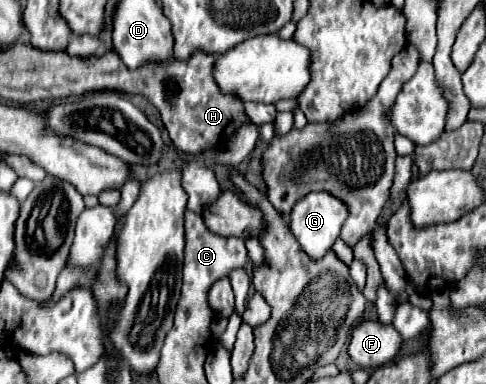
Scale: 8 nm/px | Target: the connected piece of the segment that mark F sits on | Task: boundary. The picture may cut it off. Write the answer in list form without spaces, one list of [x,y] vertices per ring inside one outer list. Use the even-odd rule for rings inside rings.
[[[363,320],[351,332],[349,356],[361,368],[379,368],[391,362],[401,350],[403,338],[395,328]]]

